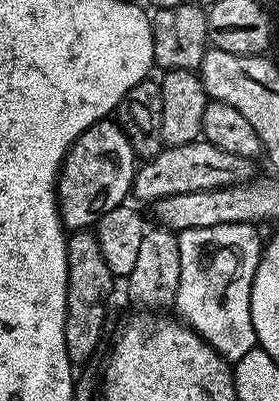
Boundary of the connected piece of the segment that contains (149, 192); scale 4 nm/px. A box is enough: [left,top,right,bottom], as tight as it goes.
[132,141,254,205]

